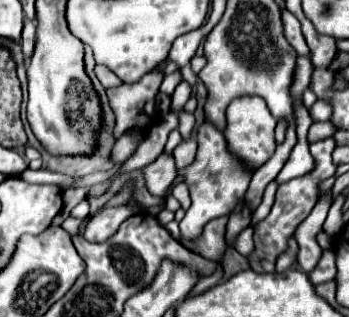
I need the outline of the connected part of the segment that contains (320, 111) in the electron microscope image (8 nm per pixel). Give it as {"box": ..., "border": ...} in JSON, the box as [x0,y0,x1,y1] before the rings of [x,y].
{"box":[309,100,332,122],"border":[[[317,100],[309,113],[314,122],[328,121],[332,116],[332,105],[327,101]]]}

